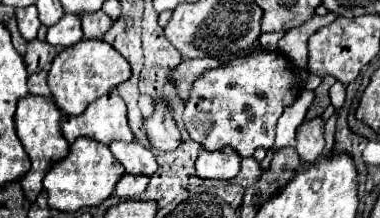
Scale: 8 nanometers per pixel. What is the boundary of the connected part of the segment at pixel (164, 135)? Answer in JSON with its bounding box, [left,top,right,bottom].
[143,98,179,152]

